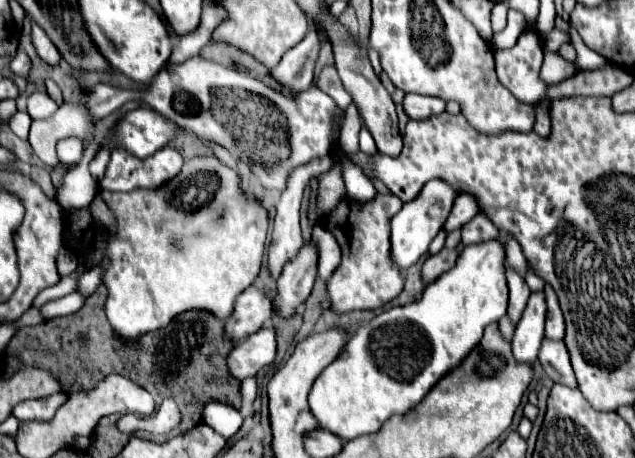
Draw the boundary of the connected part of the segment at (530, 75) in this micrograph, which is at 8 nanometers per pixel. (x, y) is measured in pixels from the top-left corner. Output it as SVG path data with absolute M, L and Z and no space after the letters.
M525 31L515 47L505 49L505 51L495 51L495 67L497 67L497 77L503 87L507 87L521 103L539 103L543 99L553 99L553 91L549 85L545 85L539 77L539 69L543 63L543 49L539 45L539 35L535 31Z

